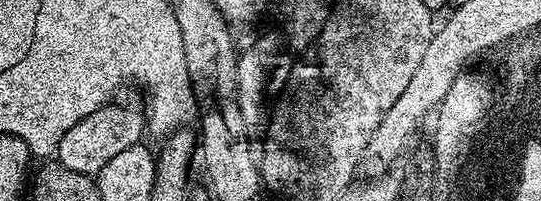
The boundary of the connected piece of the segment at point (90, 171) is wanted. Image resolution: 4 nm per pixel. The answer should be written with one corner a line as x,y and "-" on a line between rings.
112,102
101,106
93,114
81,118
65,138
61,138
57,161
69,170
75,170
79,174
87,175
92,178
98,177
109,158
114,158
121,154
121,150
129,150
129,146
140,143
145,136
145,116
131,104
118,104

